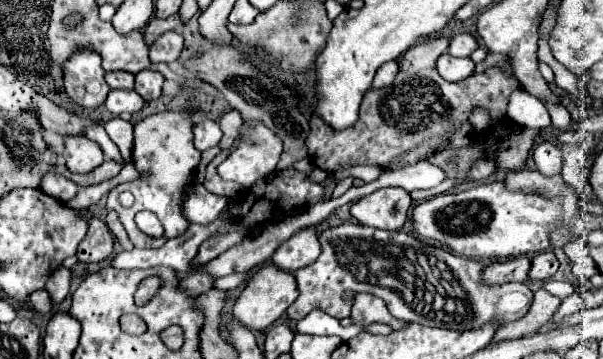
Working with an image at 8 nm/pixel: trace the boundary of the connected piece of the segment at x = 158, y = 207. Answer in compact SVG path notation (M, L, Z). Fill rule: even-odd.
M184 108L184 110L166 110L166 112L158 112L152 114L144 120L140 120L138 124L134 124L134 150L132 150L132 160L136 170L140 172L140 178L136 178L134 182L124 182L118 184L110 194L108 194L108 202L106 208L114 210L122 222L122 226L128 232L130 242L136 248L160 248L166 238L152 238L144 232L138 230L134 216L140 210L150 210L158 216L158 220L162 222L166 234L176 234L180 236L190 222L184 218L182 214L182 202L186 198L186 188L192 184L194 180L194 170L200 164L200 156L202 152L194 148L194 136L192 136L192 114L194 110ZM120 192L132 192L136 202L132 208L122 208L118 202L118 194Z

